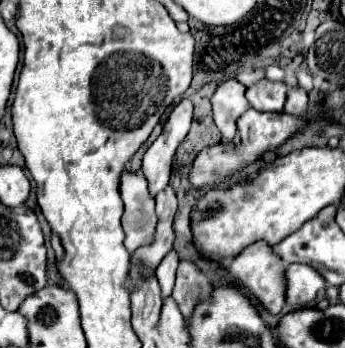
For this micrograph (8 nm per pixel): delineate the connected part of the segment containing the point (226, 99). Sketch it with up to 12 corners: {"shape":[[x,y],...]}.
{"shape":[[226,80],[212,96],[214,122],[224,140],[250,108],[246,86]]}

